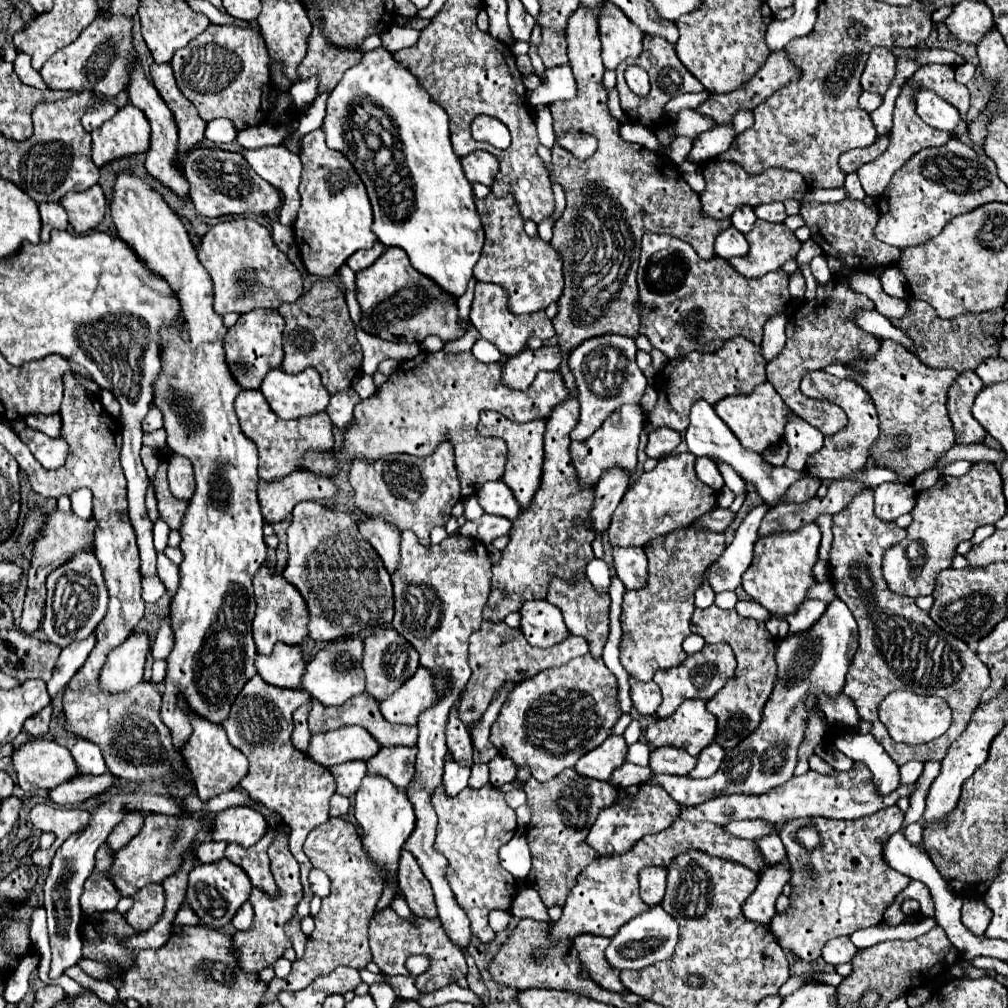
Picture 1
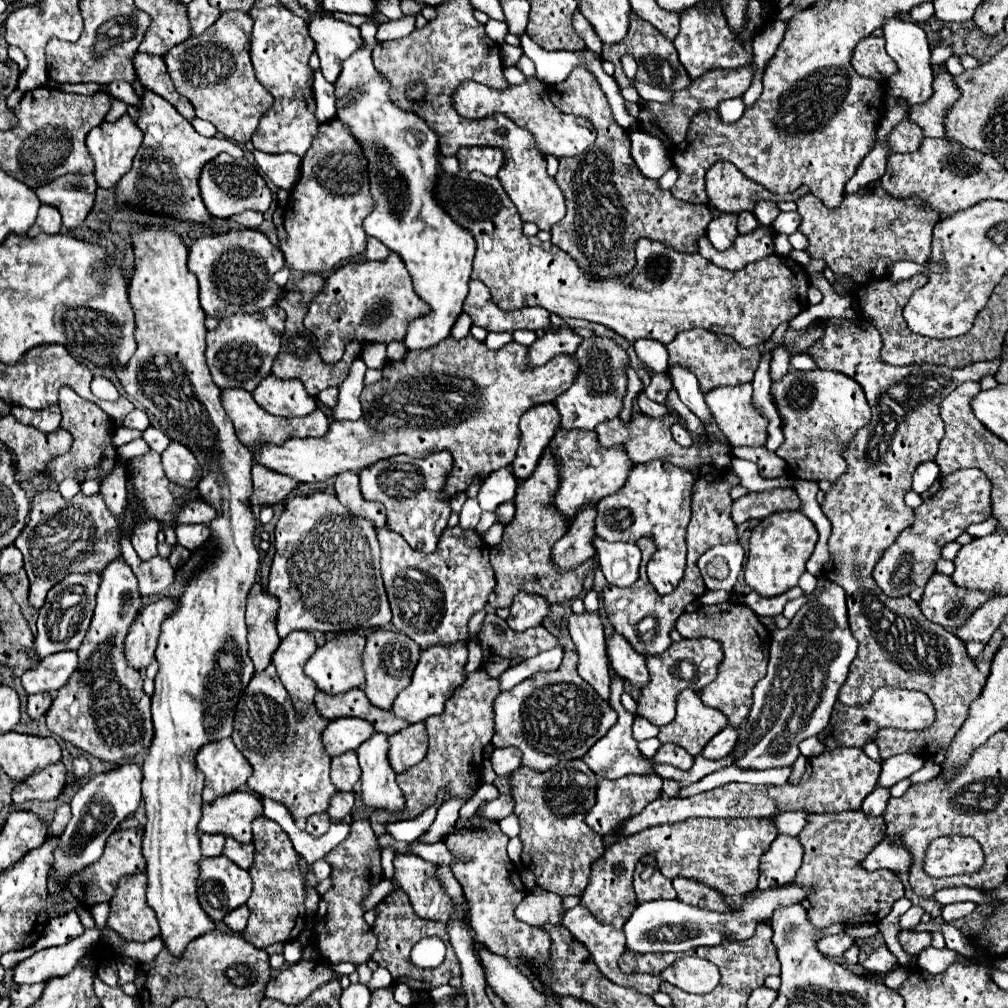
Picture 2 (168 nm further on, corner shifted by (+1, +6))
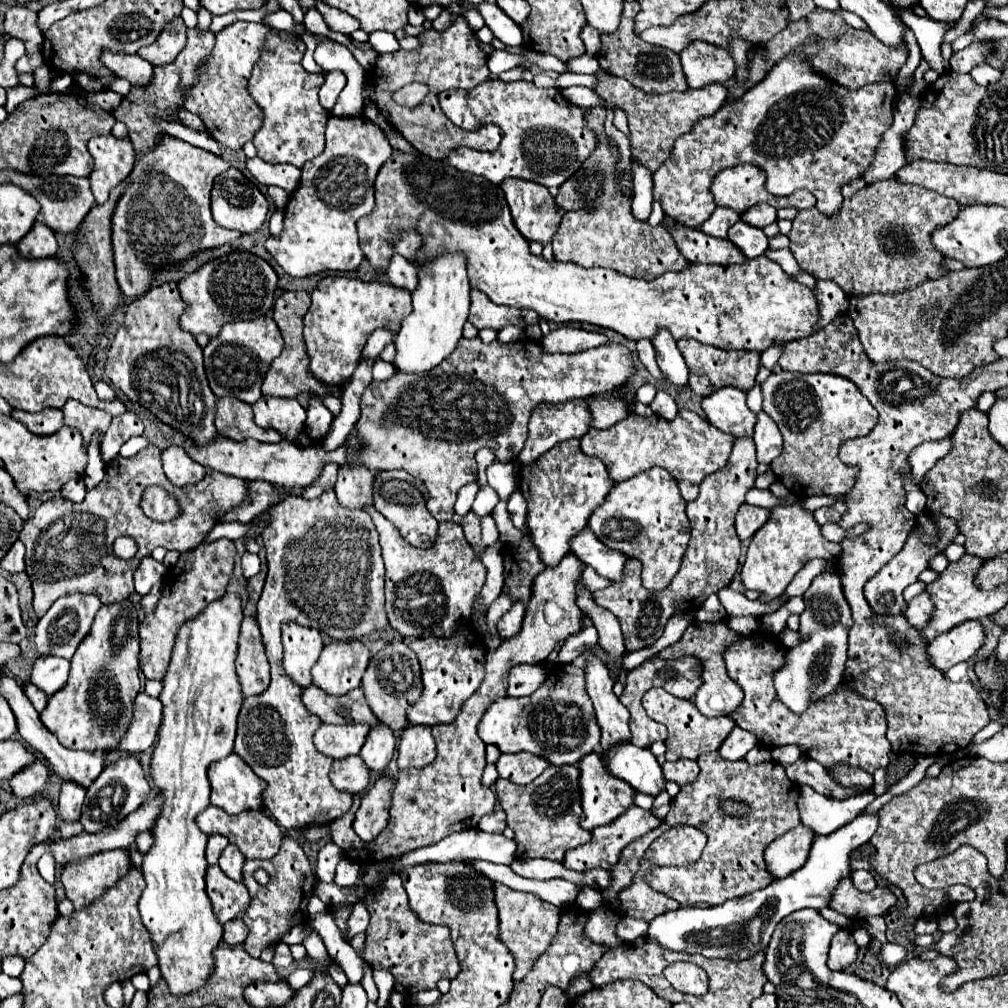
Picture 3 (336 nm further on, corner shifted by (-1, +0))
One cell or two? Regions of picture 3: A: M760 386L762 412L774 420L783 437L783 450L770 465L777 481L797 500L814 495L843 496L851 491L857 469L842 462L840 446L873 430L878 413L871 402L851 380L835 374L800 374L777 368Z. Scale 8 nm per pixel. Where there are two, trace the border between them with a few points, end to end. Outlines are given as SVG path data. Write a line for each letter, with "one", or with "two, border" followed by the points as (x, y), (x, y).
A: one

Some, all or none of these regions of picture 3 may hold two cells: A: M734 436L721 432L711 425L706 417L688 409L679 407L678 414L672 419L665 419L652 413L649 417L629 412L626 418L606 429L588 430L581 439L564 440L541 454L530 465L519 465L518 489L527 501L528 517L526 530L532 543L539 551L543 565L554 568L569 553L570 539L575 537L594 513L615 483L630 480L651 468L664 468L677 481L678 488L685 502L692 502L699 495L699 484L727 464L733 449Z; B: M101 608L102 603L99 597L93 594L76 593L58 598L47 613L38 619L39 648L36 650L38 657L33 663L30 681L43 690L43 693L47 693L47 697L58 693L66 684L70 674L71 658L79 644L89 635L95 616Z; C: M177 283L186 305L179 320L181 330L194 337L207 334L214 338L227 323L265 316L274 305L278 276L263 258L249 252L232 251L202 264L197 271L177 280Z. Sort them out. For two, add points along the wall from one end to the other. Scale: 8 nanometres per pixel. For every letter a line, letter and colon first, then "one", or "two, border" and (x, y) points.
A: two, border (579, 439), (579, 448), (584, 453), (596, 457), (605, 466), (608, 476), (616, 482)
B: two, border (38, 657), (51, 654), (70, 660)
C: one

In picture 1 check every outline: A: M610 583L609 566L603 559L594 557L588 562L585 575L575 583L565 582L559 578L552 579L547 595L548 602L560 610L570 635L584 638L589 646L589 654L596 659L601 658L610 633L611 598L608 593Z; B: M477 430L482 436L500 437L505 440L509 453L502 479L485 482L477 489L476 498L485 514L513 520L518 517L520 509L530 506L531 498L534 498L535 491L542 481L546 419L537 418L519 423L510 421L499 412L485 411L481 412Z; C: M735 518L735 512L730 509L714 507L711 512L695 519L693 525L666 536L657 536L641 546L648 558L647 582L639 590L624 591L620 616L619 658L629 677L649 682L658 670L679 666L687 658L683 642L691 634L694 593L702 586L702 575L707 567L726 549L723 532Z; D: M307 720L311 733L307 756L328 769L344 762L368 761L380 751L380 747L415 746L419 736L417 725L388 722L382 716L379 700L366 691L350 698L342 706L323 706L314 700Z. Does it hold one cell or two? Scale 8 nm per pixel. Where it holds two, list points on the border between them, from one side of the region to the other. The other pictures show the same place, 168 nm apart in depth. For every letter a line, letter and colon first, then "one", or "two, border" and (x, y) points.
A: two, border (585, 574), (598, 593), (607, 593)
B: two, border (501, 480), (512, 493), (522, 507)
C: two, border (693, 526), (704, 526), (707, 529), (722, 532)
D: two, border (311, 734), (334, 729), (342, 725), (356, 724), (363, 727), (381, 746)

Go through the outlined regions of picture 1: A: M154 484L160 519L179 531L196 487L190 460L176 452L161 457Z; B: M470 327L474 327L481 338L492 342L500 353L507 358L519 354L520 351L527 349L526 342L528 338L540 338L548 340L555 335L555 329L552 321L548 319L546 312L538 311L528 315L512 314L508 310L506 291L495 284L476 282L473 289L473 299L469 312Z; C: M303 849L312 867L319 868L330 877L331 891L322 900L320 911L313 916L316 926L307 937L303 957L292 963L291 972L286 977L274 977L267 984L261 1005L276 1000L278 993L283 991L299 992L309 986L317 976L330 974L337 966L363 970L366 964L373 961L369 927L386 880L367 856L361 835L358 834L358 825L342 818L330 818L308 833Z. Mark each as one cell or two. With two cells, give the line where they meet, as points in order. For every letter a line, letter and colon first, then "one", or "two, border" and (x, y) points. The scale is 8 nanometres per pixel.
A: two, border (168, 456), (166, 468), (168, 487), (176, 497), (188, 501)
B: one
C: one

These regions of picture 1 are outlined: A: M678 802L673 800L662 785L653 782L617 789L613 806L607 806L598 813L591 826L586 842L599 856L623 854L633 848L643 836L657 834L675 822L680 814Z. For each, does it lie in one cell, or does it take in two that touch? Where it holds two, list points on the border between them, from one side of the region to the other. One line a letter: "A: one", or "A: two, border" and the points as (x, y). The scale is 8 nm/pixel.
A: one

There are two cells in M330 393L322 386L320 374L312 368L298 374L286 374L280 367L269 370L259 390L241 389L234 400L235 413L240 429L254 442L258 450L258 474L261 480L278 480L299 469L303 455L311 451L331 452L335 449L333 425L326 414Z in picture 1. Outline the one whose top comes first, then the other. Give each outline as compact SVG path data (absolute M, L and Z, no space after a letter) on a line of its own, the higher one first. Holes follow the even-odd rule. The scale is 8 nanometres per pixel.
M280 367L269 370L259 389L270 408L282 420L294 420L324 412L331 395L326 391L325 386L322 386L320 374L312 368L298 374L286 374Z
M241 389L234 400L240 429L258 450L258 474L261 480L278 480L299 469L303 455L311 451L335 449L333 425L326 411L294 420L282 420L270 408L259 390Z

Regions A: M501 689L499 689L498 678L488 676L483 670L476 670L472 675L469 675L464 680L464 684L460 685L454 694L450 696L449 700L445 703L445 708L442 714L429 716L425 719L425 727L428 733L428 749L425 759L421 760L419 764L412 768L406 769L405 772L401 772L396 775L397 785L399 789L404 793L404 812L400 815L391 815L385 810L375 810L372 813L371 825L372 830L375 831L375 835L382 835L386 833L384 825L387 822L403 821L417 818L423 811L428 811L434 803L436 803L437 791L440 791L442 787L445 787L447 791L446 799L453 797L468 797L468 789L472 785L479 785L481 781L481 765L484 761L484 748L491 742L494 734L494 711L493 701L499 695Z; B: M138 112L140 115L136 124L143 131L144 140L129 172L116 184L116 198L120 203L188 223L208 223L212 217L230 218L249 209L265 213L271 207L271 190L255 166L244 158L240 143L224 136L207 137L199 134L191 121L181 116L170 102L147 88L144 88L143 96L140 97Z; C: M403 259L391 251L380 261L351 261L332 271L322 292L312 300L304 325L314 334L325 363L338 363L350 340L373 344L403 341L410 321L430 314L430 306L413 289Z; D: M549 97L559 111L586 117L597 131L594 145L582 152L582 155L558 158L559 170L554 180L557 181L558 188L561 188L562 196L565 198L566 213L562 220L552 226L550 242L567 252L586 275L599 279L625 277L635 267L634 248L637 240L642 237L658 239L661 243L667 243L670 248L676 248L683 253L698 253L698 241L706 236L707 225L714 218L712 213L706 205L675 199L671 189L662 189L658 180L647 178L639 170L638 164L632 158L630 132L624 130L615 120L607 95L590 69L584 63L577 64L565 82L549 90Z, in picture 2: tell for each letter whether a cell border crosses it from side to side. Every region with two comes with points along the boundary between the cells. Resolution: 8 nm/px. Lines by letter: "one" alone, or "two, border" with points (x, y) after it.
A: one
B: two, border (243, 157), (237, 158), (221, 152), (201, 168), (197, 180), (200, 198), (211, 217)
C: one
D: one

